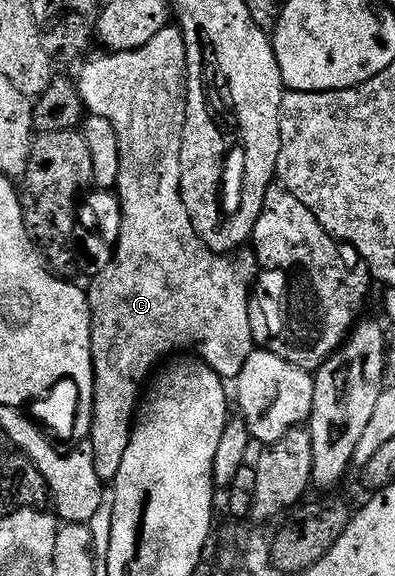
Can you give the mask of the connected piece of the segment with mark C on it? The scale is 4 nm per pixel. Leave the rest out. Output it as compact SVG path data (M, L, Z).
M171 26L160 30L148 46L137 48L131 52L112 52L94 56L82 68L82 73L76 76L76 85L79 98L82 99L83 109L91 116L108 118L112 122L112 130L116 130L116 142L120 146L120 174L116 185L116 195L119 206L122 208L122 225L114 244L114 257L112 262L100 273L89 281L88 299L90 302L90 329L92 330L92 358L94 359L94 420L89 426L89 447L94 454L96 474L104 482L113 482L116 474L120 474L120 466L124 463L124 450L128 450L131 431L136 423L136 409L140 404L140 397L148 384L148 377L155 371L154 363L157 360L165 361L169 352L174 354L193 354L197 359L204 361L223 381L237 381L240 370L244 368L244 362L256 350L256 341L252 334L252 322L250 321L250 305L252 292L242 280L234 277L233 259L218 256L196 234L192 226L192 218L188 218L188 210L184 210L184 198L180 190L180 150L182 149L182 135L186 125L186 89L180 86L180 77L186 70L186 47L182 31L177 26Z

